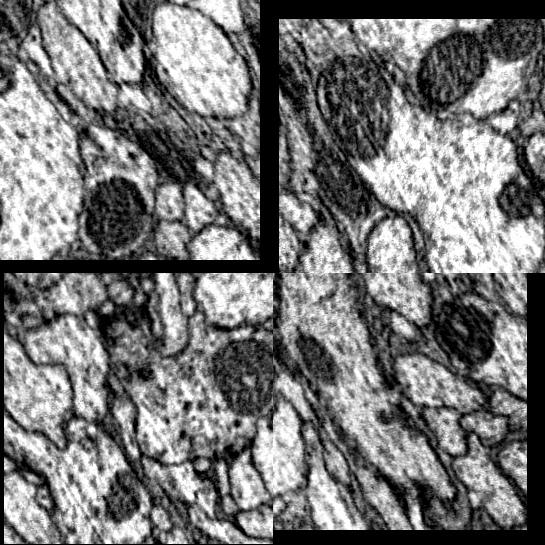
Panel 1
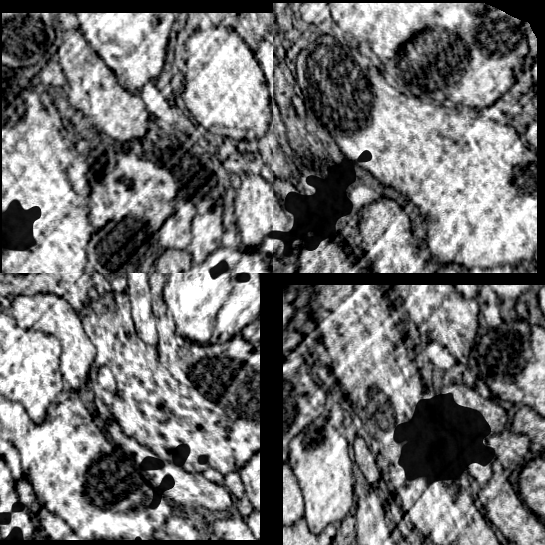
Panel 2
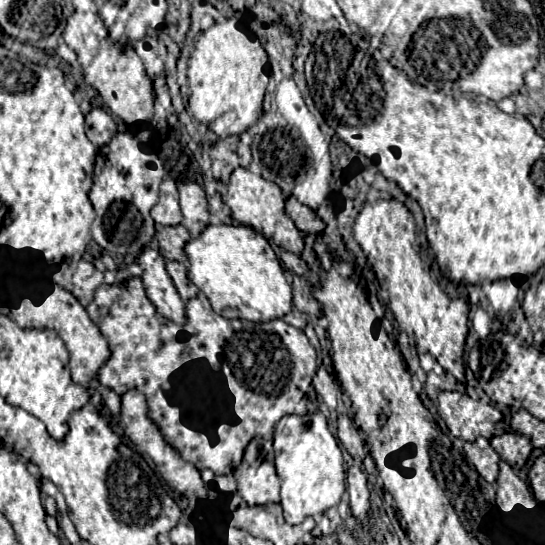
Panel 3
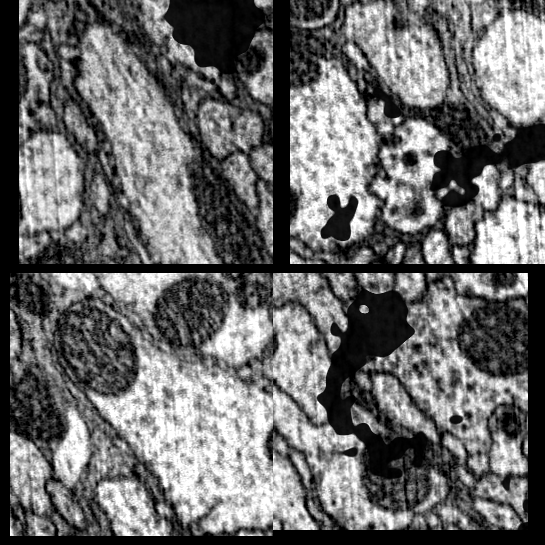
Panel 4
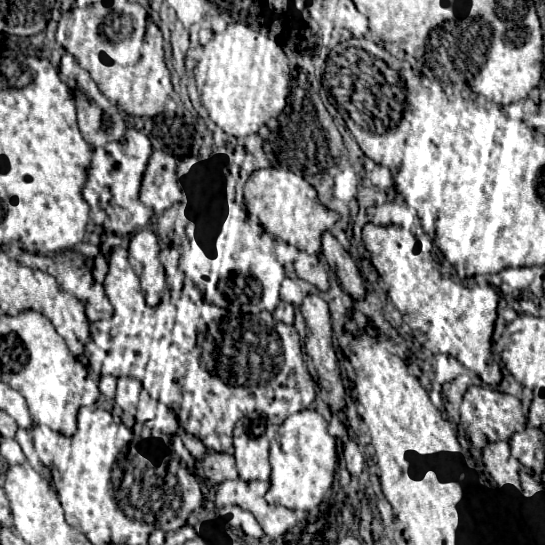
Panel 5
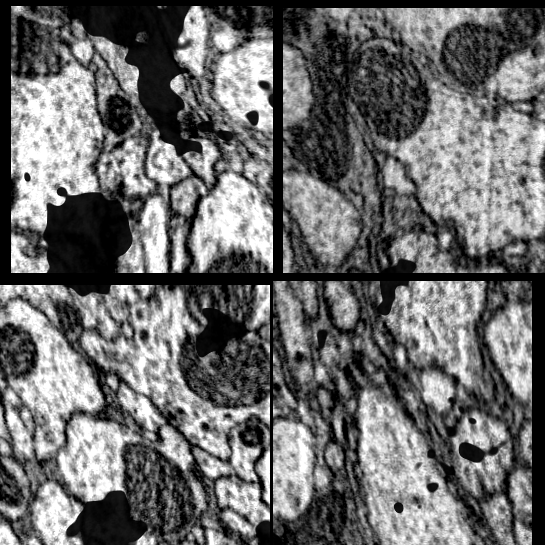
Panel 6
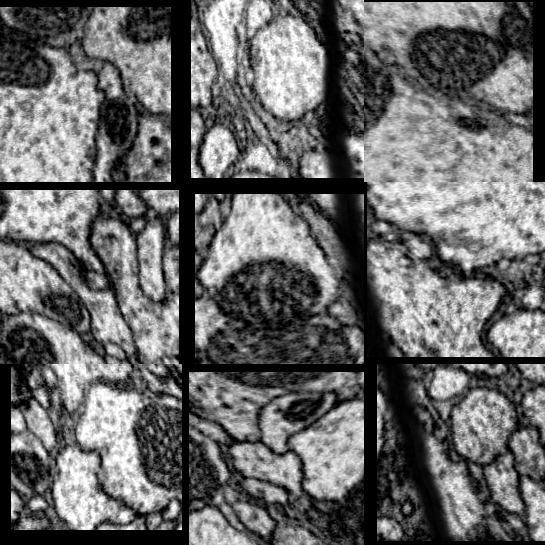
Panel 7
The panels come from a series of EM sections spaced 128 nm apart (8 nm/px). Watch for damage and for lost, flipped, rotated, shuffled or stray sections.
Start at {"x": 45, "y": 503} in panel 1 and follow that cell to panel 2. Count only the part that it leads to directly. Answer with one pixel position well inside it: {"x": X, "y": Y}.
{"x": 26, "y": 494}

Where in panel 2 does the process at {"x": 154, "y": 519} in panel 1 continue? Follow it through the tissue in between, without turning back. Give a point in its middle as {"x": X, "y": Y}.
{"x": 183, "y": 534}

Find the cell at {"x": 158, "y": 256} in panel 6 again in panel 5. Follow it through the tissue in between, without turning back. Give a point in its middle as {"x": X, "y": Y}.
{"x": 144, "y": 249}

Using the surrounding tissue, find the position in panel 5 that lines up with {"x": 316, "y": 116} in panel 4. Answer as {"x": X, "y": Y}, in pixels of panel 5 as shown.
{"x": 27, "y": 125}

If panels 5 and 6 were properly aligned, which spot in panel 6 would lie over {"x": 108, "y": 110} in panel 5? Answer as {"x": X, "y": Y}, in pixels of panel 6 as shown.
{"x": 122, "y": 105}

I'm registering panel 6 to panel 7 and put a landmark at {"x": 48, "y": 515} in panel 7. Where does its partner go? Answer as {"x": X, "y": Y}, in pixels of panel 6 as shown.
{"x": 36, "y": 541}

